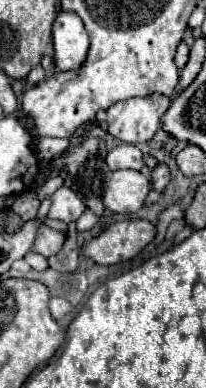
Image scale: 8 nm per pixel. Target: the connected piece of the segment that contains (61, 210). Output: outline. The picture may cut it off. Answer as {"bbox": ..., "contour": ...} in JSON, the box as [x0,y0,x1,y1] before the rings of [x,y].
{"bbox":[50,187,86,223],"contour":[[[60,187],[54,195],[52,195],[52,205],[50,205],[50,219],[60,219],[64,223],[72,223],[76,221],[82,211],[86,209],[86,205],[78,199],[78,195],[68,189],[68,187]]]}

